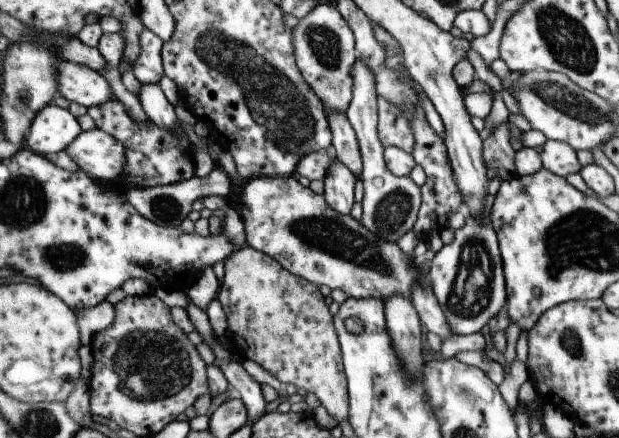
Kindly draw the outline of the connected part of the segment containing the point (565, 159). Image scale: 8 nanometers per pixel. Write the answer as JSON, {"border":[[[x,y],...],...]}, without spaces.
{"border":[[[546,139],[539,155],[541,168],[563,179],[566,174],[576,174],[581,167],[576,159],[575,150],[562,141]]]}

